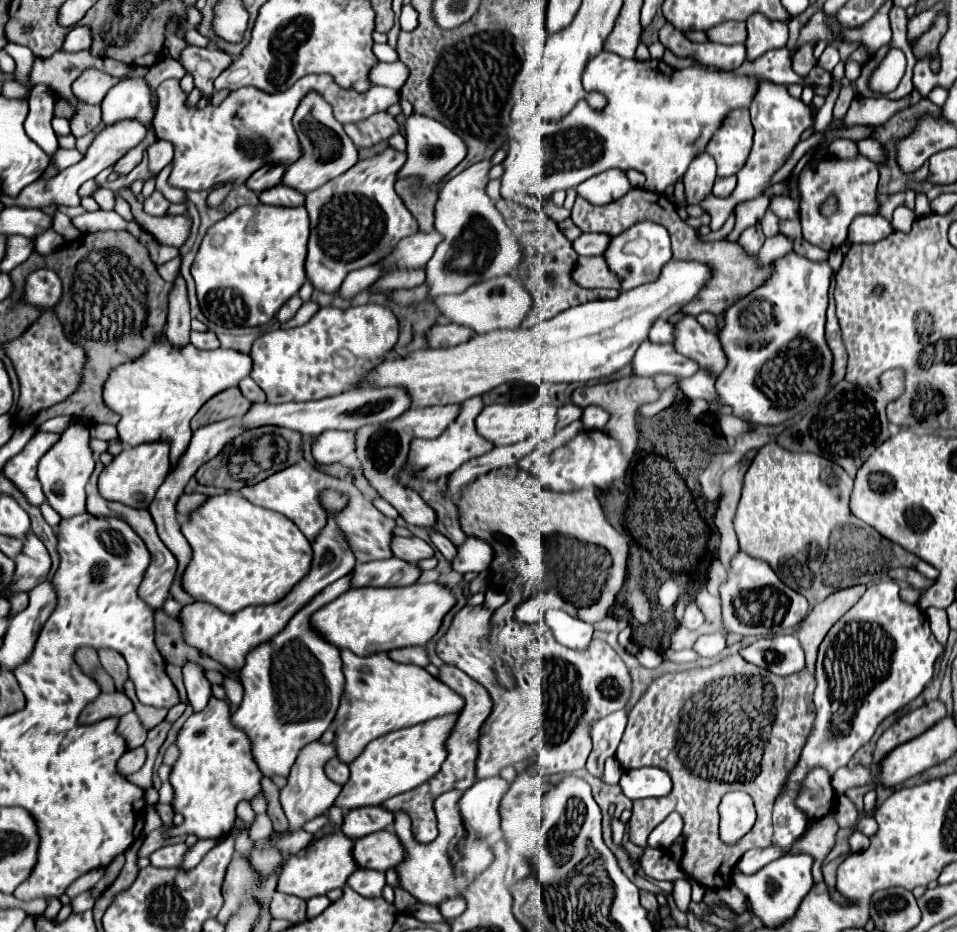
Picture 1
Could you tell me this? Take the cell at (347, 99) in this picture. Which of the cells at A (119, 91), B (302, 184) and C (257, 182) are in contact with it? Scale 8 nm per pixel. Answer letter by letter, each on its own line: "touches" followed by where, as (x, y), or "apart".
A: touches (155, 111)
B: touches (295, 127)
C: touches (264, 166)

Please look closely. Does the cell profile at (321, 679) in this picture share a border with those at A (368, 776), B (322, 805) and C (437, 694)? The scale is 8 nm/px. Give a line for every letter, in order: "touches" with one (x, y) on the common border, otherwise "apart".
A: apart
B: touches (299, 753)
C: touches (343, 684)

